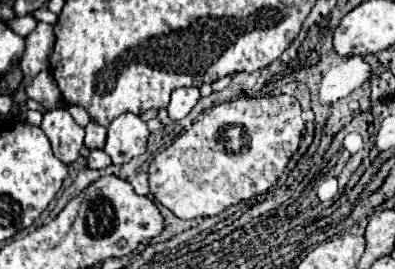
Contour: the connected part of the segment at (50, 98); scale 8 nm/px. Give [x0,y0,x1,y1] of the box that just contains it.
[24,69,62,111]

